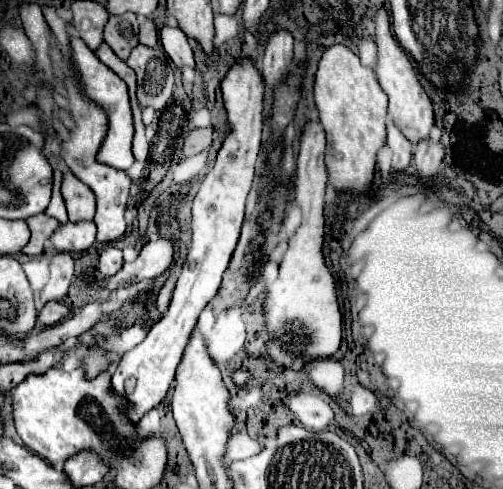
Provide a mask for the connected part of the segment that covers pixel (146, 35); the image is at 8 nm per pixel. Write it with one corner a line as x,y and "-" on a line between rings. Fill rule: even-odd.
144,20
144,24
140,26
140,32
138,32
138,40
140,40
140,44
144,44
148,48
158,46
158,30
152,20

